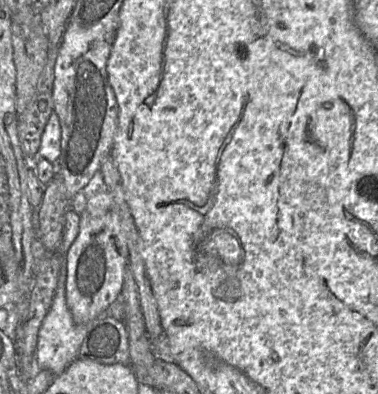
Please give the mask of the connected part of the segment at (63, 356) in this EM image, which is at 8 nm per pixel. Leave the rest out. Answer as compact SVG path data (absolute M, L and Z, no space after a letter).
M63 258L55 295L51 307L43 319L38 331L35 350L35 362L37 369L48 370L54 376L62 374L67 367L79 357L80 347L89 332L89 324L78 325L74 322L66 303L67 261Z

